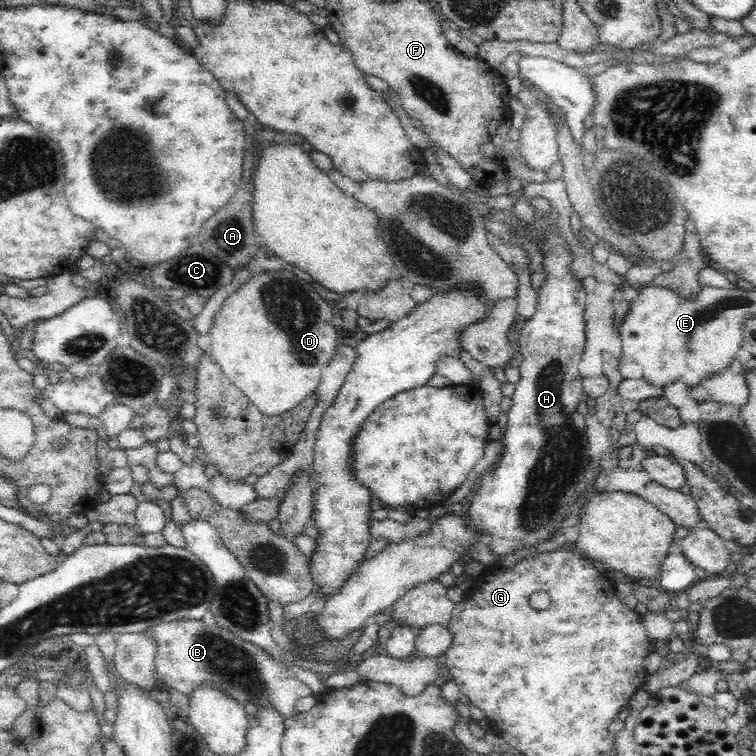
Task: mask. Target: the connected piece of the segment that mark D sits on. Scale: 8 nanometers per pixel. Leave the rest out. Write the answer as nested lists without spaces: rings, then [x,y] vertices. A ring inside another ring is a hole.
[[[280,269],[255,273],[224,300],[213,318],[210,352],[224,375],[265,416],[280,416],[316,393],[324,369],[336,353],[339,330],[332,325],[332,307],[309,282]]]

